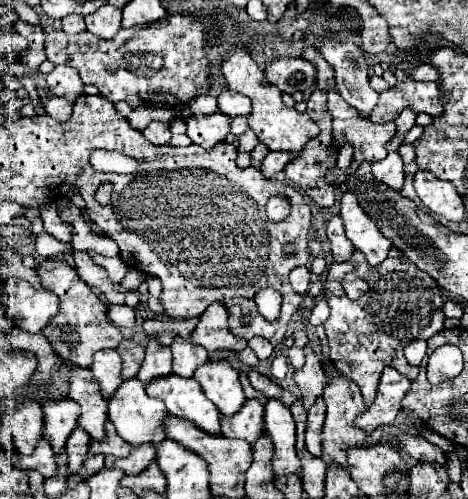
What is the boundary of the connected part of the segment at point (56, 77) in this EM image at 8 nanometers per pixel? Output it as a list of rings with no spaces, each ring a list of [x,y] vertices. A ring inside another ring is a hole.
[[[55,66],[55,70],[47,74],[47,86],[55,96],[61,96],[69,102],[75,102],[83,94],[79,72],[71,70],[71,66]]]

